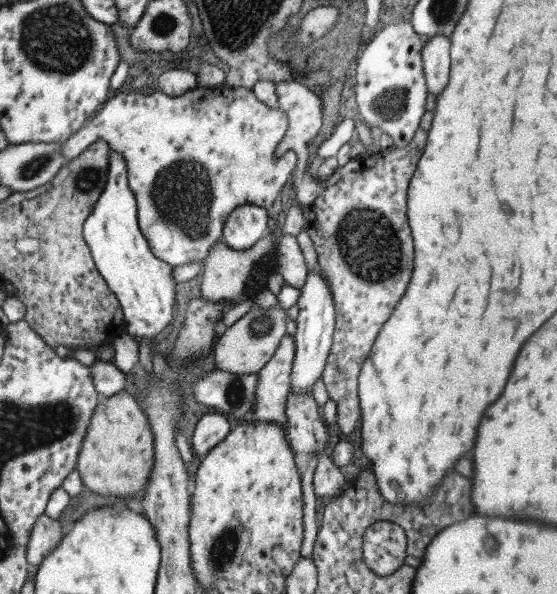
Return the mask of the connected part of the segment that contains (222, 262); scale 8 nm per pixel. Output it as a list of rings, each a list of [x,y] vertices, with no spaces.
[[[267,233],[263,235],[251,248],[247,250],[233,250],[231,246],[225,246],[225,242],[219,239],[211,245],[207,256],[204,258],[204,266],[201,272],[201,283],[199,292],[205,300],[209,302],[230,302],[239,303],[241,300],[248,298],[251,294],[246,294],[243,290],[246,286],[246,280],[249,277],[251,266],[267,255],[273,246],[273,235]]]

